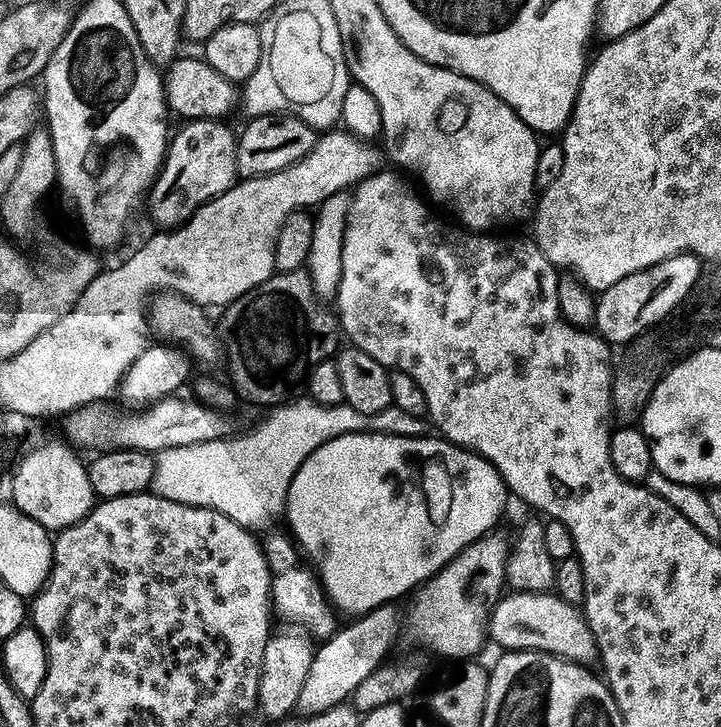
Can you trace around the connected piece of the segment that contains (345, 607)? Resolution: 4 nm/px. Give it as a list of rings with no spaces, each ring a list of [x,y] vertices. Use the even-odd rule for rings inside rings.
[[[348,432],[318,446],[294,474],[286,503],[289,528],[287,531],[298,545],[299,551],[314,565],[320,585],[324,587],[325,596],[341,613],[349,612],[349,617],[355,618],[383,604],[399,601],[399,596],[407,597],[434,573],[445,568],[462,549],[489,535],[495,529],[492,527],[499,522],[500,511],[503,510],[507,500],[510,500],[508,487],[489,460],[482,458],[477,452],[471,452],[468,448],[459,448],[457,444],[450,443],[439,434],[406,437],[384,432]]]

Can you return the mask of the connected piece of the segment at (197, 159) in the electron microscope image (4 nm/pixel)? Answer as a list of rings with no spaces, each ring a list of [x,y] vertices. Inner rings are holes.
[[[189,119],[184,124],[185,128],[175,129],[171,137],[167,152],[164,153],[164,165],[160,167],[160,174],[156,177],[154,196],[160,205],[156,208],[156,216],[164,226],[181,226],[188,223],[205,206],[226,194],[238,182],[236,171],[236,138],[237,133],[231,132],[224,125],[223,119],[219,120],[194,120]]]

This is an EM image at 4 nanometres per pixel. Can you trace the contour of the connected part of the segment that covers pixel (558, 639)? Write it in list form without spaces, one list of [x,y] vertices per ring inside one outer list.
[[[512,590],[501,595],[488,619],[488,636],[504,650],[522,652],[549,652],[571,660],[573,664],[592,666],[597,663],[596,639],[586,622],[583,611],[562,597],[547,592]]]

